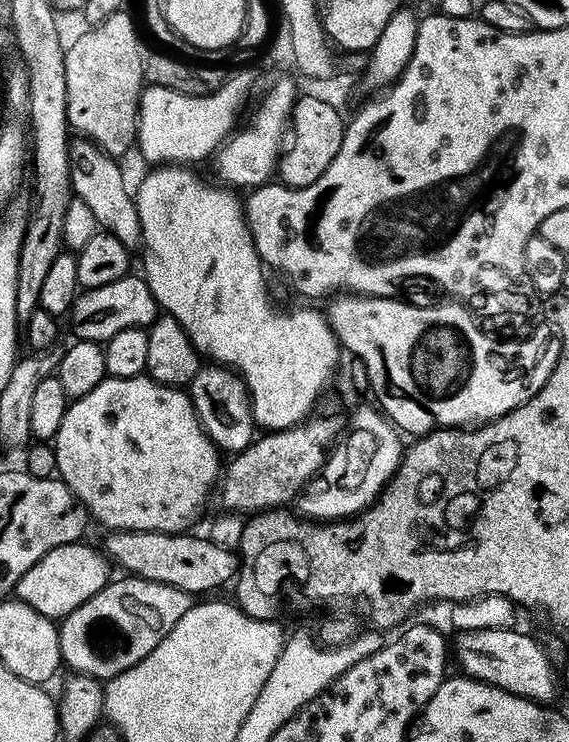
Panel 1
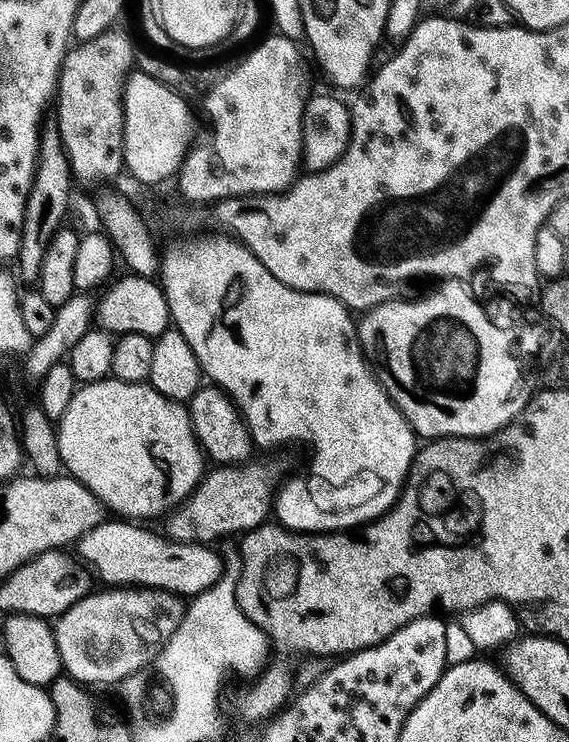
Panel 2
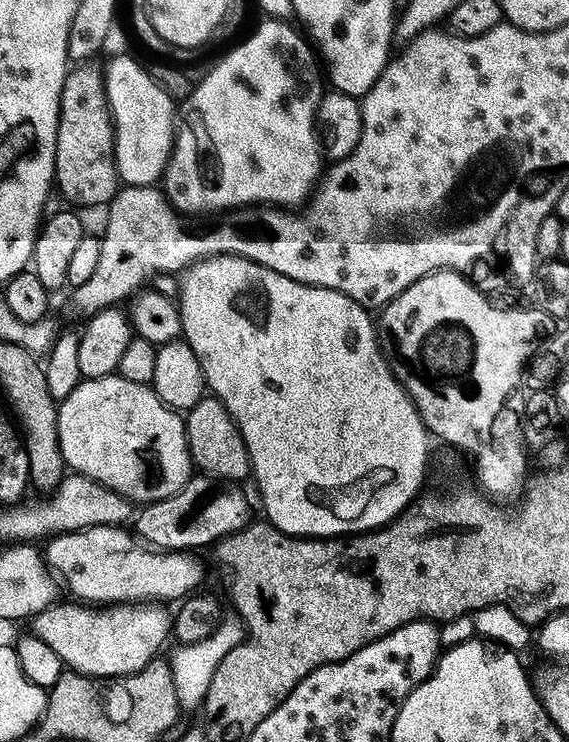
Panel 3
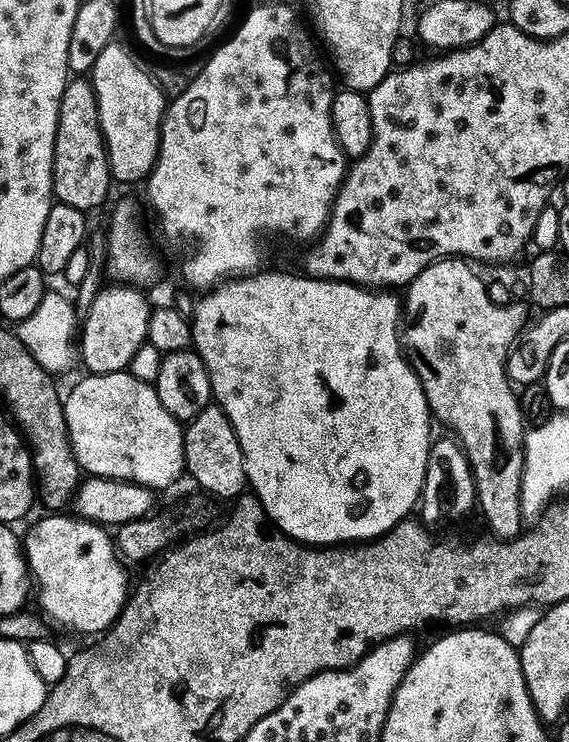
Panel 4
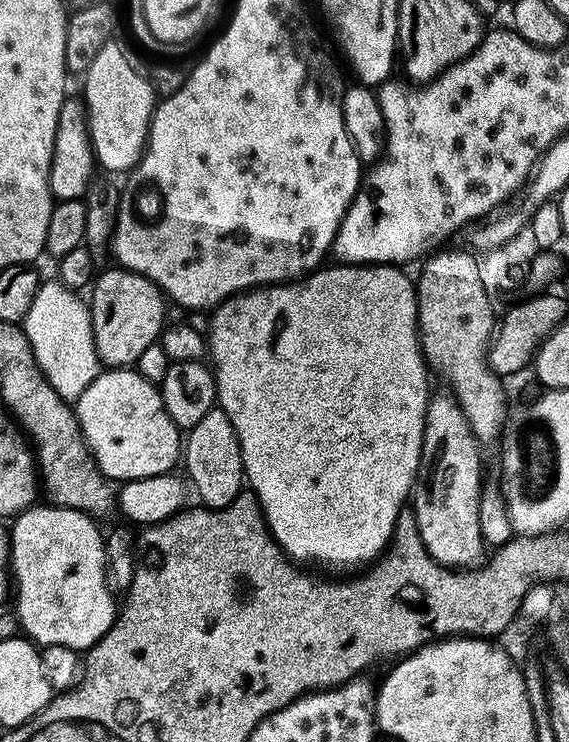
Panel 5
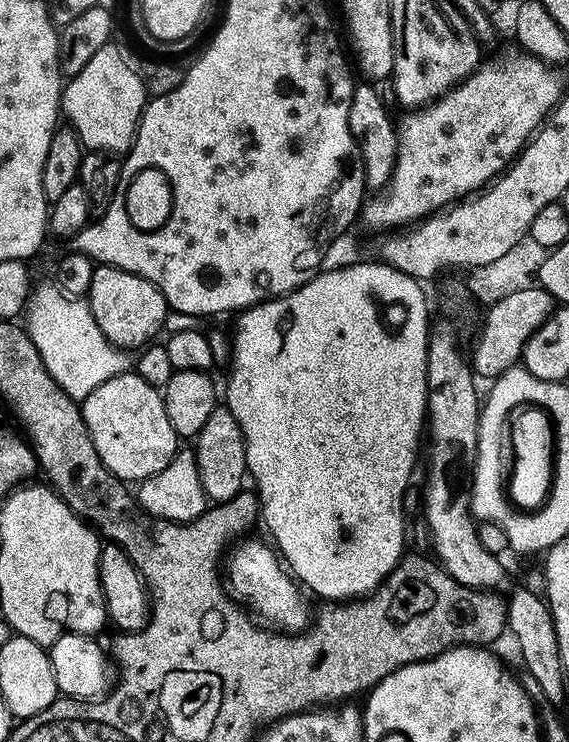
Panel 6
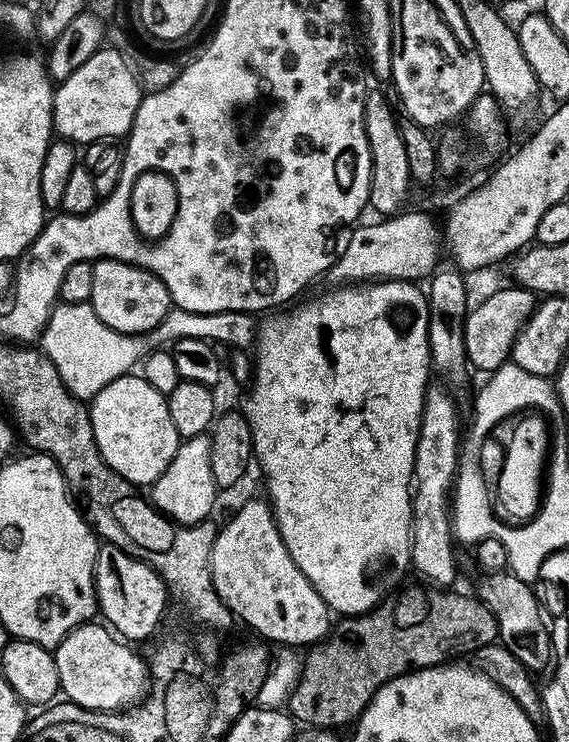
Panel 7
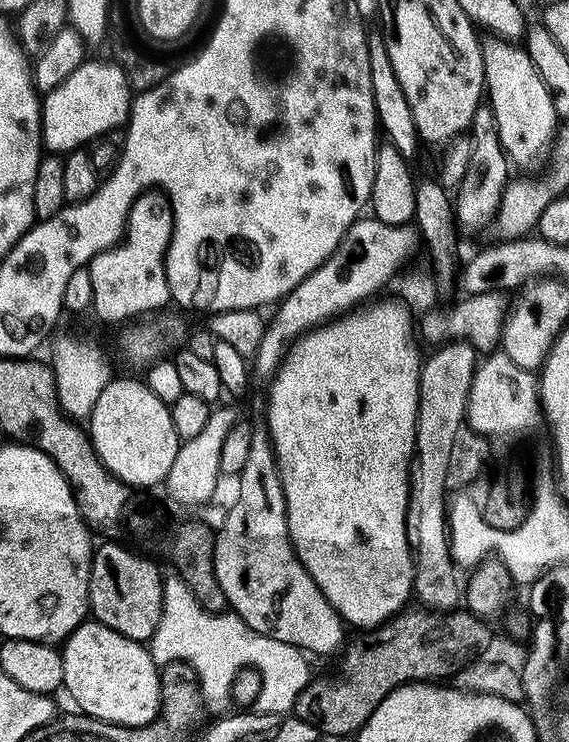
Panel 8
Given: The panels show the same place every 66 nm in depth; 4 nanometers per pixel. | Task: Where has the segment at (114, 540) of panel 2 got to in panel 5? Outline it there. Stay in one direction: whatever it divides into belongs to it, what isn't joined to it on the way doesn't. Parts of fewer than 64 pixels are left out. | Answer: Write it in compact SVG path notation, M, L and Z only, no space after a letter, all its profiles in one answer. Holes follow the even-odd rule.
M33 506L26 509L25 512L19 513L10 524L10 572L14 577L14 600L16 596L14 613L19 621L19 627L22 629L23 635L37 645L47 646L53 644L54 646L63 646L73 650L87 650L94 647L105 636L118 615L118 604L117 601L116 604L112 601L114 592L108 583L106 575L106 540L103 535L100 537L100 532L96 529L99 528L97 521L93 520L91 516L86 516L82 512L75 512L69 508L40 507Z

